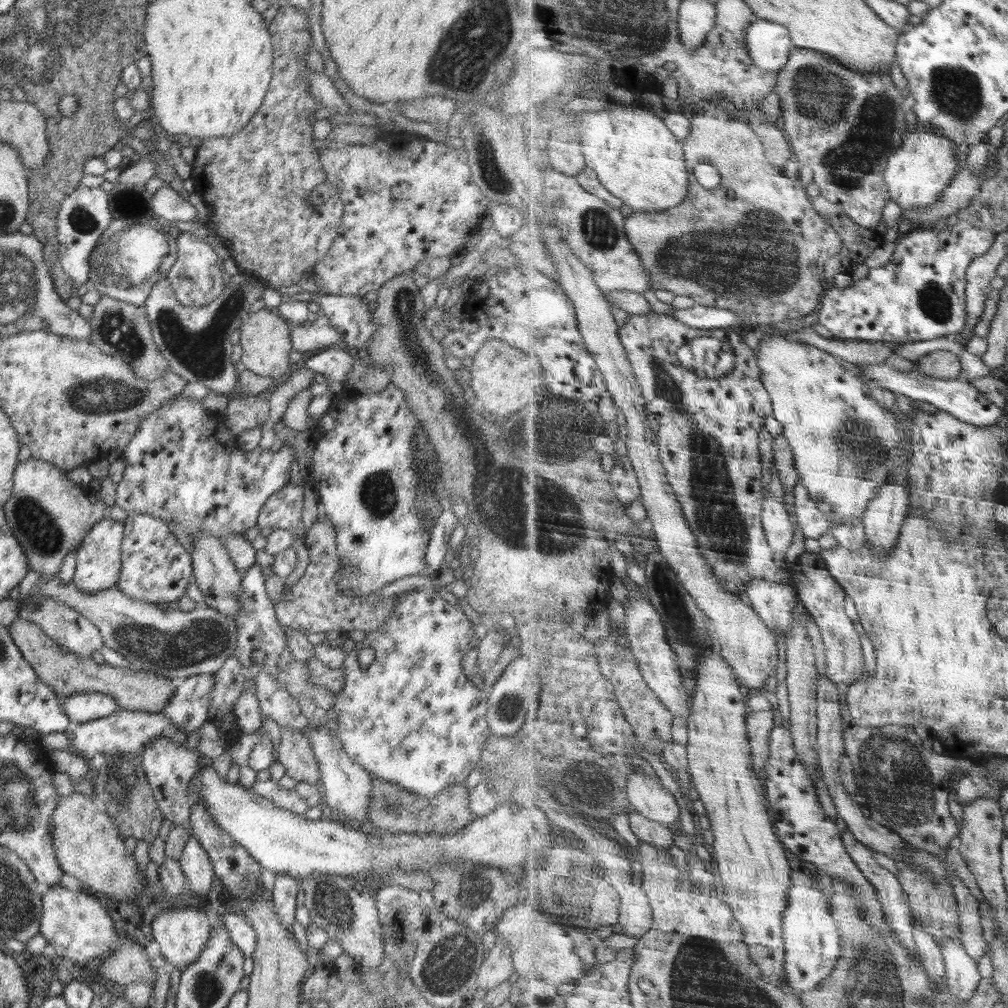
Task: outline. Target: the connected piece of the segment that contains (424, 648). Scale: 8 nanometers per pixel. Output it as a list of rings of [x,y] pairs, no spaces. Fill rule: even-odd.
[[[418,588],[405,592],[398,598],[398,605],[393,608],[390,617],[386,619],[386,623],[376,631],[366,633],[365,638],[357,638],[355,648],[350,653],[344,654],[342,662],[342,670],[345,672],[345,682],[342,691],[335,696],[334,712],[338,714],[337,737],[341,740],[343,749],[347,755],[355,760],[360,766],[367,770],[372,776],[397,784],[400,788],[412,791],[425,800],[434,798],[445,788],[451,787],[456,783],[465,784],[466,777],[470,771],[477,767],[481,762],[480,752],[482,752],[482,744],[484,738],[492,734],[486,720],[486,708],[488,708],[489,692],[484,692],[481,687],[476,687],[467,676],[463,673],[461,660],[470,650],[470,641],[476,636],[479,629],[475,628],[468,621],[467,616],[460,610],[458,606],[452,606],[450,602],[446,602],[438,592],[428,588]],[[362,648],[373,648],[375,658],[368,667],[360,666],[358,663],[358,653]]]

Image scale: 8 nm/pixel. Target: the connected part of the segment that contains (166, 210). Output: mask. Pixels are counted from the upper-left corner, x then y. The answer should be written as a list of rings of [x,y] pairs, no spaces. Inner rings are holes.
[[[160,187],[146,201],[150,205],[151,215],[164,224],[171,221],[196,221],[196,208],[171,187]]]

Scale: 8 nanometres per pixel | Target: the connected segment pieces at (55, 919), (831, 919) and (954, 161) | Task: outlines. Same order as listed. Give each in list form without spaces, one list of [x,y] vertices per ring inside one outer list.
[[[59,884],[42,889],[43,911],[39,932],[55,950],[56,956],[70,958],[85,969],[96,970],[103,956],[119,946],[118,933],[108,911],[100,905],[94,893],[70,891]]]
[[[797,870],[791,888],[790,906],[784,913],[783,931],[787,943],[788,988],[797,994],[811,991],[820,986],[838,966],[843,958],[843,935],[834,914],[830,914],[828,898],[814,888],[810,874]]]
[[[919,126],[916,132],[906,136],[903,147],[890,160],[887,183],[893,200],[903,209],[927,207],[938,202],[962,167],[954,142],[936,131],[934,127]]]

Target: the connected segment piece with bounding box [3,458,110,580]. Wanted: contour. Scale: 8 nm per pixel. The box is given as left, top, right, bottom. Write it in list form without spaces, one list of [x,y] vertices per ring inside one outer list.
[[[30,458],[20,461],[16,465],[13,474],[12,494],[4,503],[3,510],[11,533],[20,543],[20,548],[26,556],[29,570],[41,572],[42,579],[54,580],[54,578],[58,578],[63,560],[68,553],[76,552],[80,541],[82,542],[92,525],[107,517],[109,504],[105,504],[100,499],[95,503],[90,502],[89,493],[89,487],[79,487],[66,476],[66,472],[45,460]]]

